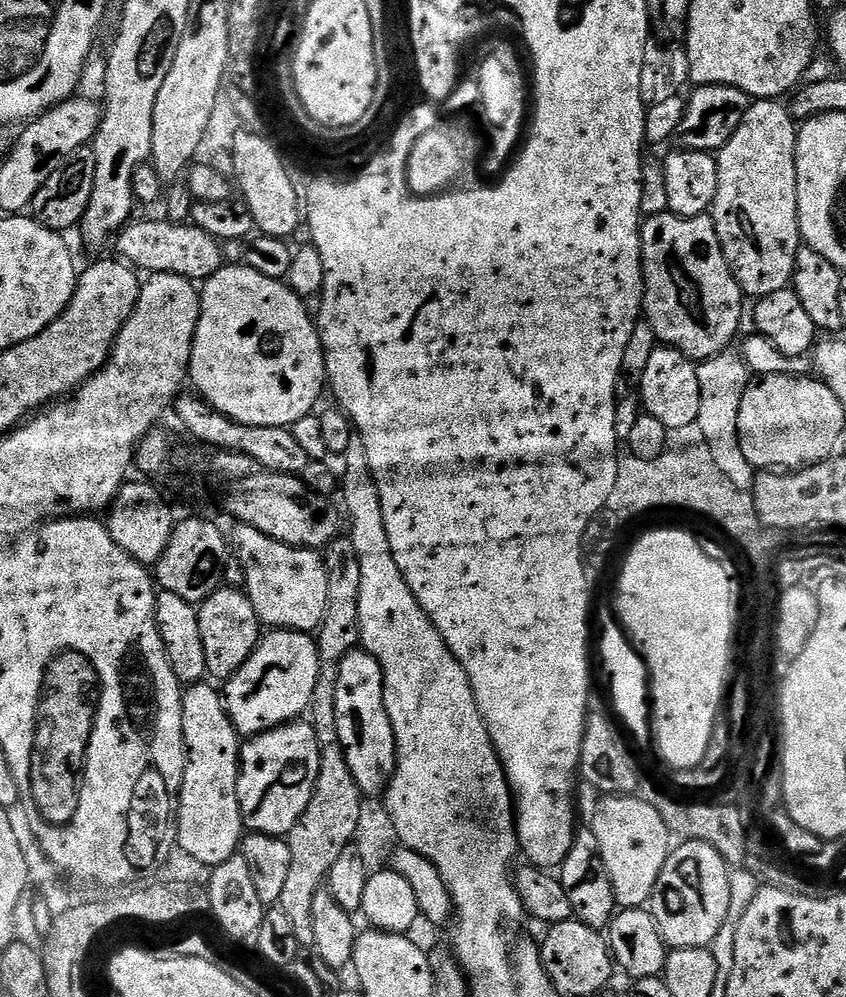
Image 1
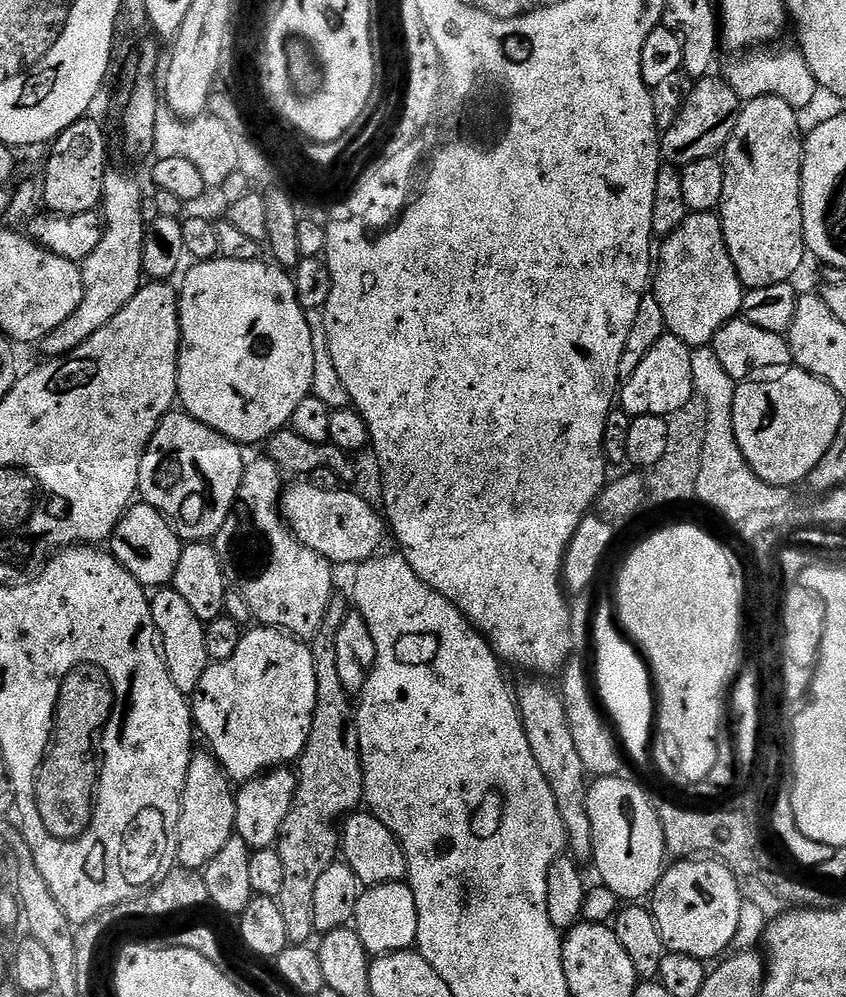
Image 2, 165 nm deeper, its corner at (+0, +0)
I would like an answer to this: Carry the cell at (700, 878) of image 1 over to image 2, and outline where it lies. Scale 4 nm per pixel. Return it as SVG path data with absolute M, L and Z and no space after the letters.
M680 858L673 864L676 864L673 868L672 865L665 867L664 877L650 897L650 911L662 934L664 947L669 952L690 954L705 962L715 961L732 948L734 930L738 930L738 918L745 901L745 897L740 896L741 881L715 858Z

